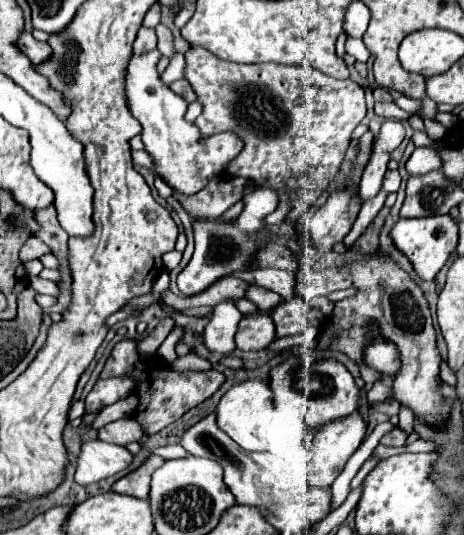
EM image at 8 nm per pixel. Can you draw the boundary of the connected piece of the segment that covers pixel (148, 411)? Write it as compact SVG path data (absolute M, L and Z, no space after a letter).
M122 339L120 343L116 343L116 347L112 349L112 353L100 373L100 379L108 379L108 377L130 377L136 381L134 395L138 397L138 407L134 409L134 413L130 417L132 419L136 417L136 421L148 435L152 435L152 433L164 429L166 425L174 423L176 419L180 419L186 411L190 411L192 407L196 407L198 403L208 399L224 383L223 373L216 369L176 371L168 363L164 363L158 355L140 359L138 351L136 351L136 339Z

